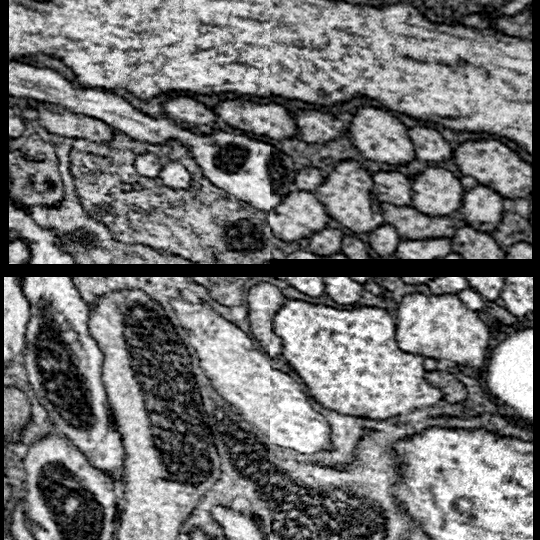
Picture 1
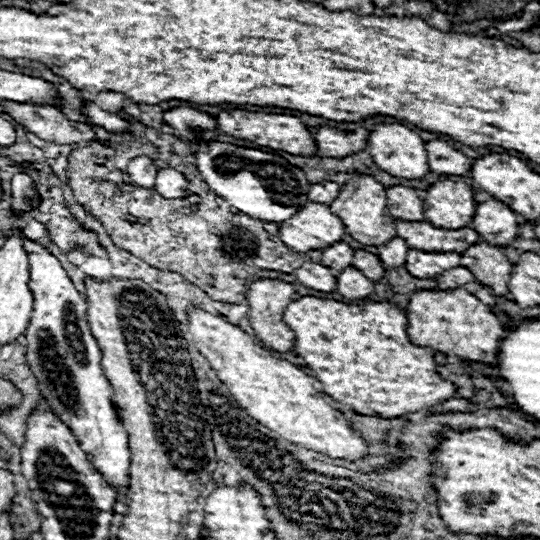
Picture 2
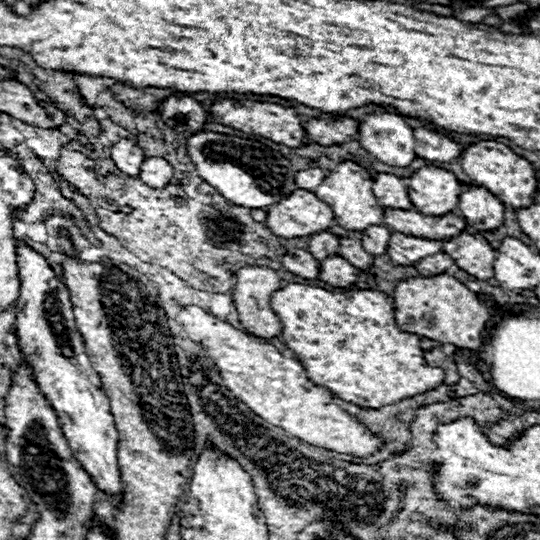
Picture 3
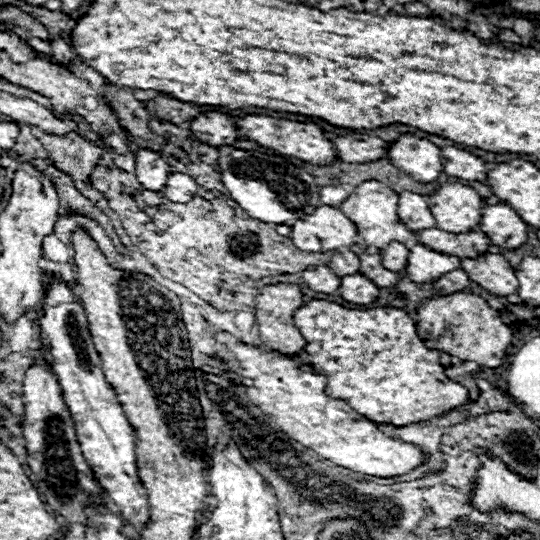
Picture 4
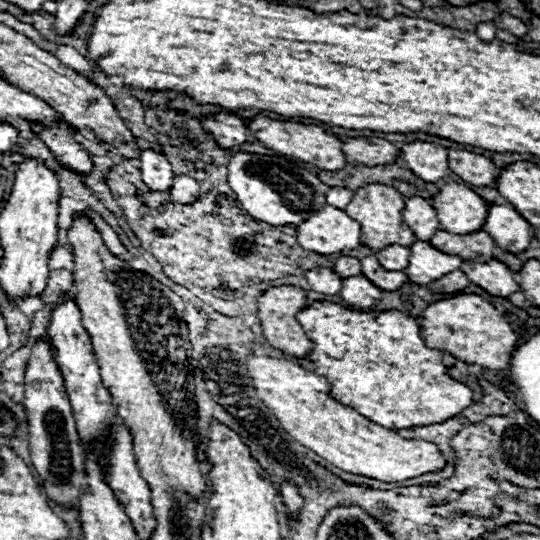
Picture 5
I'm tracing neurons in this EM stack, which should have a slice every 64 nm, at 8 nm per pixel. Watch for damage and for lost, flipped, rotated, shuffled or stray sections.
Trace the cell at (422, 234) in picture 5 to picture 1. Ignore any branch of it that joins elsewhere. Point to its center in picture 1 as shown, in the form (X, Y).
(395, 189)

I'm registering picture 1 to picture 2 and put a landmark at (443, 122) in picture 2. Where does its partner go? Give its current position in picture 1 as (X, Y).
(435, 110)

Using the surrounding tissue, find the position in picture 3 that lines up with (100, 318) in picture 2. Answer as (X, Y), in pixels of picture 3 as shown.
(82, 305)

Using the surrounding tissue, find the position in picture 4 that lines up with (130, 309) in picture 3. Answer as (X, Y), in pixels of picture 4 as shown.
(148, 322)

